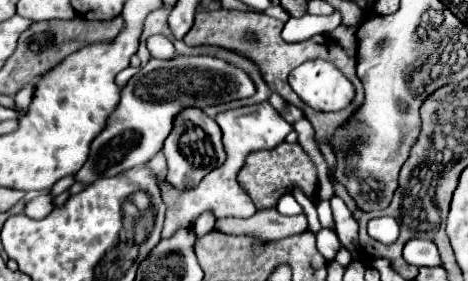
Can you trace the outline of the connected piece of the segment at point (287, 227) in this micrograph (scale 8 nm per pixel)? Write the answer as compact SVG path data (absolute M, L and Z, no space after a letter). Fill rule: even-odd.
M269 208L257 210L247 220L239 220L239 218L217 220L215 228L233 236L245 234L259 240L281 240L285 236L301 234L308 230L308 220L305 214L281 216L275 208Z

